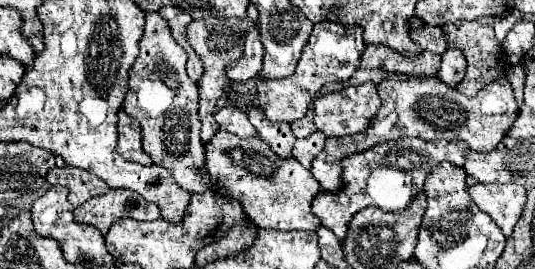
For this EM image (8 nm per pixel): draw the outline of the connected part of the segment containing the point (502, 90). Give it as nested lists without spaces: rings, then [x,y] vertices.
[[[390,75],[388,79],[378,85],[380,93],[380,109],[376,117],[370,121],[370,127],[364,133],[346,135],[342,139],[326,139],[324,149],[312,163],[312,175],[320,183],[322,191],[334,193],[342,187],[342,159],[354,153],[362,153],[378,143],[386,143],[390,139],[400,137],[420,137],[424,141],[464,141],[472,151],[486,153],[494,149],[508,133],[516,119],[516,99],[508,79],[502,75],[498,81],[486,85],[478,91],[476,97],[466,97],[452,87],[446,87],[438,77],[404,77],[404,75]]]

